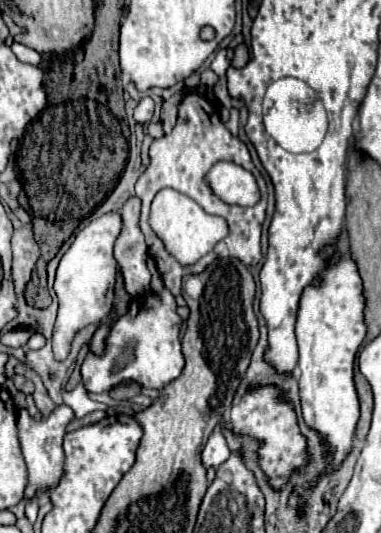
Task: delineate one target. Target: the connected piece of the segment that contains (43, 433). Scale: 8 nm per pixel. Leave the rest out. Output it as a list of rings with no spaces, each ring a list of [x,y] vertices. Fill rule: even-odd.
[[[57,406],[47,418],[35,421],[26,409],[18,409],[17,428],[22,454],[29,470],[29,480],[25,488],[25,502],[31,502],[35,496],[49,492],[59,484],[65,472],[65,452],[63,452],[63,438],[65,428],[73,420],[73,410],[69,406]]]

